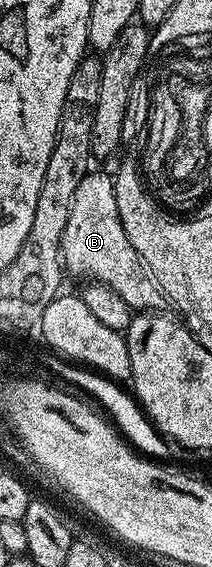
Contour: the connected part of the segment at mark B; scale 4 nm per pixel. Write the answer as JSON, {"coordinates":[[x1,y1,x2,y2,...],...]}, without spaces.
{"coordinates":[[91,170,76,186,76,198,68,214,68,226,64,226,62,239,62,263,65,271,74,276,83,276,86,282,112,286,132,310,162,310,167,307,166,295,153,274,146,269,140,254,128,242,124,226,120,222,120,210,116,210,114,177,108,171]]}

